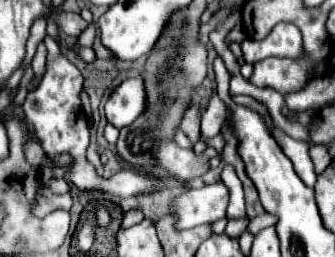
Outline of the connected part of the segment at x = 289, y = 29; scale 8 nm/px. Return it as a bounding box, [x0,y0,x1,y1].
[242,23,304,63]

